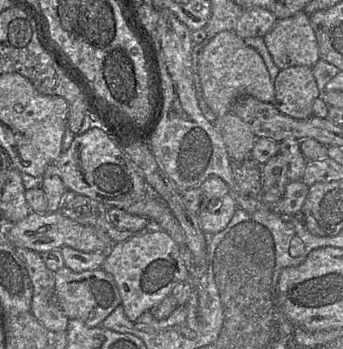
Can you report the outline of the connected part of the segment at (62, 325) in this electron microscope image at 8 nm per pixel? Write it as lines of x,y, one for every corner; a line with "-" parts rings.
27,248
16,249
25,262
33,286
30,313
46,329
65,331
69,318
58,305
54,272
46,266
40,253

